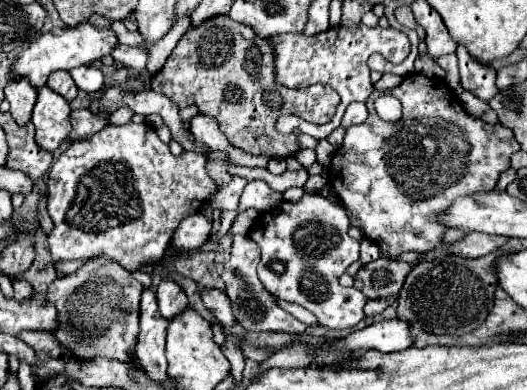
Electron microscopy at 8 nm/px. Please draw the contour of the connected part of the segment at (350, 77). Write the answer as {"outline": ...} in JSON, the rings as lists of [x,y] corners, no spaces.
{"outline":[[[360,25],[358,31],[350,31],[346,27],[334,27],[326,33],[318,33],[318,35],[310,35],[310,37],[304,33],[286,33],[282,37],[272,37],[270,41],[276,49],[276,81],[280,81],[282,85],[292,87],[292,89],[308,87],[314,83],[326,83],[342,97],[338,111],[330,123],[322,125],[308,123],[308,121],[300,119],[298,115],[282,115],[276,121],[276,129],[280,133],[292,133],[294,129],[300,129],[300,127],[312,127],[312,129],[306,129],[306,133],[312,137],[318,137],[318,139],[328,137],[336,127],[340,127],[342,115],[352,101],[366,101],[372,95],[374,87],[370,83],[370,69],[366,65],[366,61],[372,53],[378,53],[378,51],[385,53],[388,61],[394,64],[404,61],[410,53],[410,41],[408,41],[406,33],[392,29],[392,27],[382,29],[382,27]]]}

